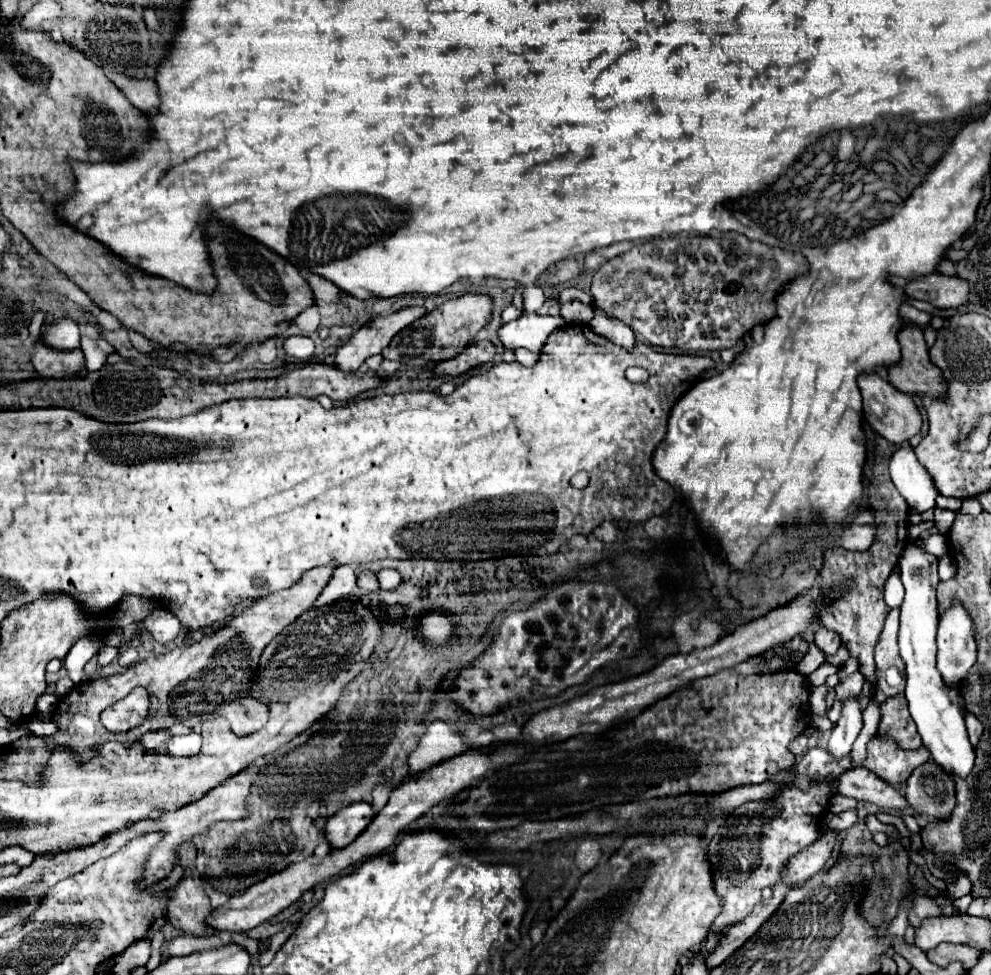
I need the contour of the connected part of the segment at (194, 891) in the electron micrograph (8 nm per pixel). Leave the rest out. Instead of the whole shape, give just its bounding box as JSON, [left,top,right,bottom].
[168,842,216,936]

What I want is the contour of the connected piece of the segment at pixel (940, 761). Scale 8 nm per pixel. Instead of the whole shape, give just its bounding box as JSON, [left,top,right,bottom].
[898,544,974,776]

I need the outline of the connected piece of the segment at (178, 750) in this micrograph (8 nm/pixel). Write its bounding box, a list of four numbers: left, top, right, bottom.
[166,734,202,756]

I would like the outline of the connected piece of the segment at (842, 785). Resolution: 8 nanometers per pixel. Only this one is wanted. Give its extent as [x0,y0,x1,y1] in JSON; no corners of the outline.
[826,766,908,810]

